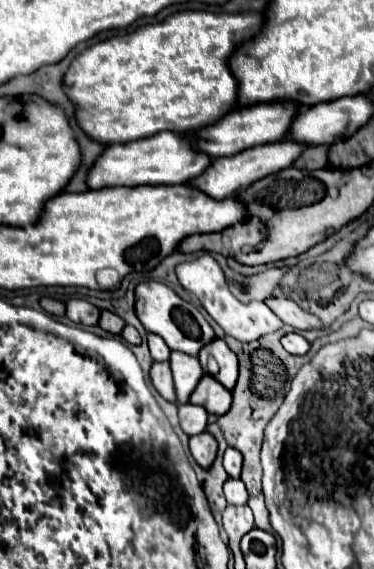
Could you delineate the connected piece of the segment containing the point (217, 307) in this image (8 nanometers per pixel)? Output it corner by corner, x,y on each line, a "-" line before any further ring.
200,256
196,258
194,262
184,262
176,268
176,274
178,274
178,280
180,284
194,292
198,296
198,300
202,302
204,310
216,320
216,324
228,334
228,336
234,336
236,340
240,342
252,342
256,338
262,338
264,334
272,334
276,332
278,328
282,328
284,324
280,322
280,318
272,312
264,302
250,302
247,306
242,304
240,300
236,300
232,296
232,292
228,290
228,284
226,284
226,278
224,278
224,272
222,268
218,266
218,262
212,258
212,256

